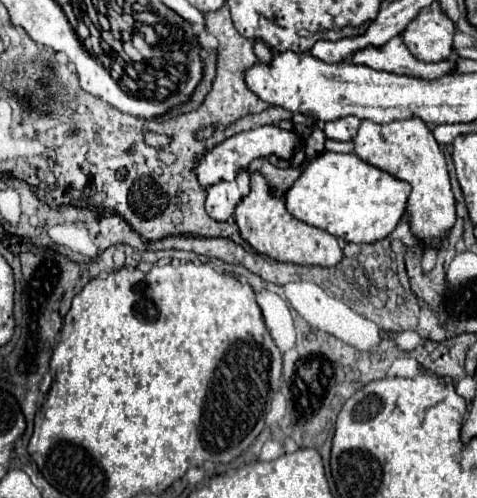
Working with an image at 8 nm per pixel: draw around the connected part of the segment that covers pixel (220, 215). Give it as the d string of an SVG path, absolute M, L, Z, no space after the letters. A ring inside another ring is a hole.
M238 171L234 181L222 181L208 187L206 213L216 221L228 221L238 205L238 201L250 191L250 171Z

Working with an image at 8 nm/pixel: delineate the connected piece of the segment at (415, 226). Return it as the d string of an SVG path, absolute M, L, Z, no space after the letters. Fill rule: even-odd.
M418 117L398 119L388 125L362 121L358 135L354 137L354 153L362 161L412 185L412 193L408 197L408 213L410 213L410 227L420 241L430 245L432 239L442 239L450 231L456 213L454 213L454 193L450 189L446 159L430 127L422 119Z

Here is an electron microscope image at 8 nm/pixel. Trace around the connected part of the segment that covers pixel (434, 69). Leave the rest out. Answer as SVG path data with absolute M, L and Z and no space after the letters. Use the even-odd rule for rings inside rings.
M400 37L390 39L382 47L364 47L362 51L354 51L352 63L368 65L376 71L390 71L390 73L422 77L422 79L436 79L440 75L454 71L452 59L440 63L422 63L414 59L414 55L408 51L408 47Z

